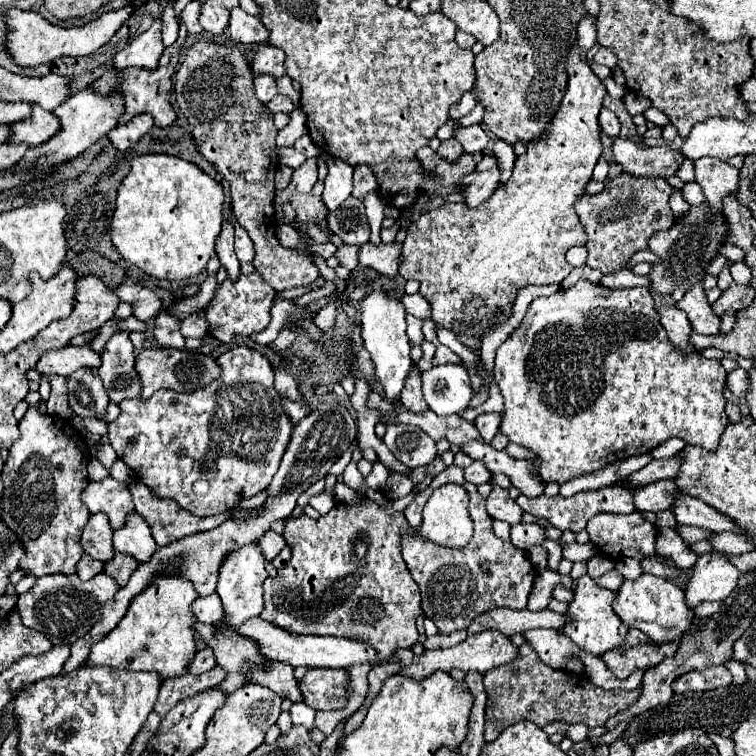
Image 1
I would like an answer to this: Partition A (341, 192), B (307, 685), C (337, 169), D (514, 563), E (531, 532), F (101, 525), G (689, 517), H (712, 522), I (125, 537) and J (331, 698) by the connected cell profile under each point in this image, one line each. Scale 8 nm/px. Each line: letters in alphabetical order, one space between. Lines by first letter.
A C
B J
D
E
F
G H
I

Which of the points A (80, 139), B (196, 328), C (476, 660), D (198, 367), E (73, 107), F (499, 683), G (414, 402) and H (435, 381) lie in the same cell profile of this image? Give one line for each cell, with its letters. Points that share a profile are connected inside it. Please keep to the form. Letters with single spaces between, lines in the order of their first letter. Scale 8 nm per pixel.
A E
B
C
D
F
G
H

